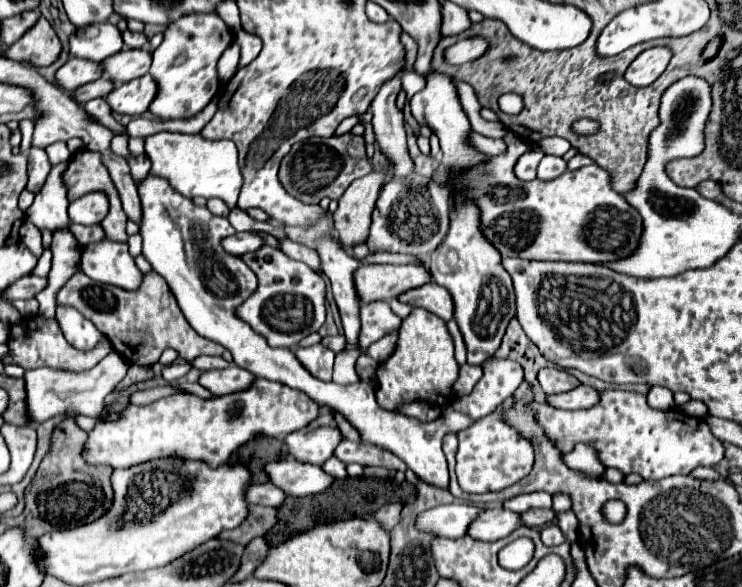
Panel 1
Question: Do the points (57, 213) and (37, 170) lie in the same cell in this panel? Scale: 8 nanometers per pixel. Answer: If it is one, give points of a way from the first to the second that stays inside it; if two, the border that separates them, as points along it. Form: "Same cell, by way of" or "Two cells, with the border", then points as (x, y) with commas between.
Two cells, with the border (36, 194), (44, 186), (45, 180), (48, 178), (48, 173), (51, 171), (52, 165)

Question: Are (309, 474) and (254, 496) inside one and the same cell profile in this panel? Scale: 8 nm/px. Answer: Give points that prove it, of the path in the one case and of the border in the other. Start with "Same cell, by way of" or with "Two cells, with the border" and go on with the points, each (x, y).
Two cells, with the border (269, 482), (272, 482), (274, 485), (283, 488), (283, 490), (287, 492), (289, 496)

